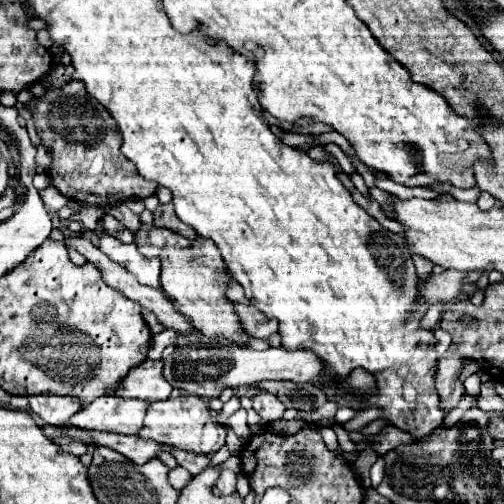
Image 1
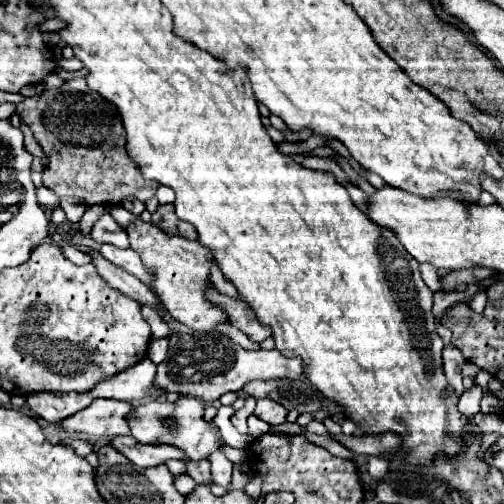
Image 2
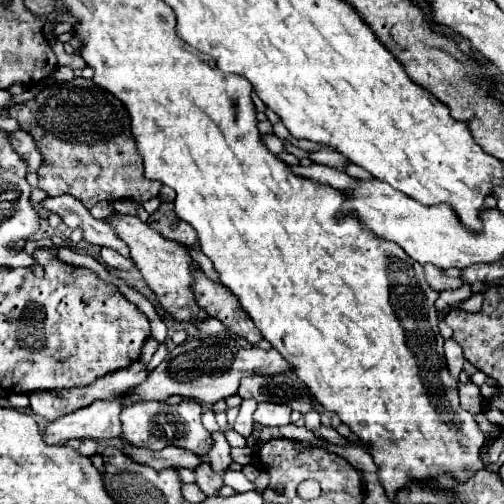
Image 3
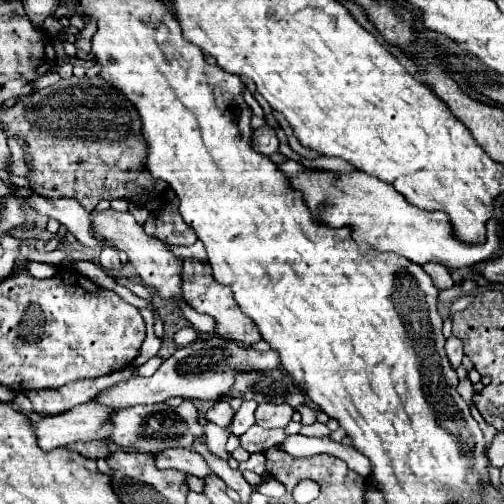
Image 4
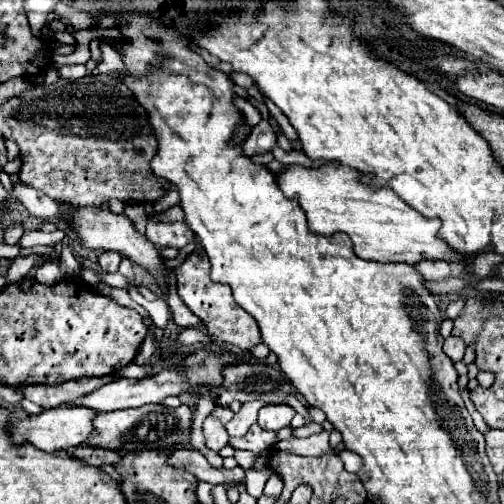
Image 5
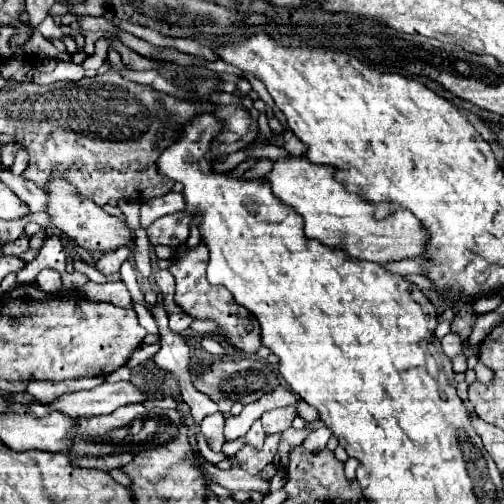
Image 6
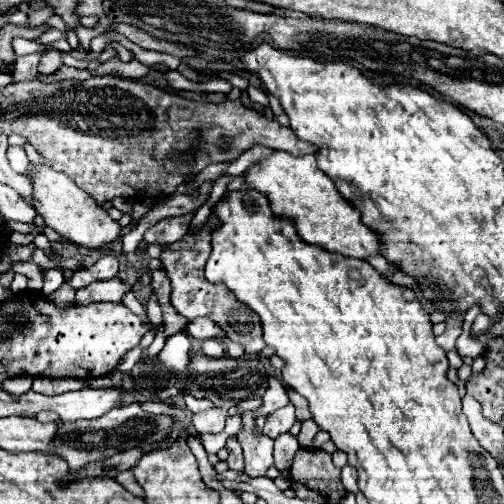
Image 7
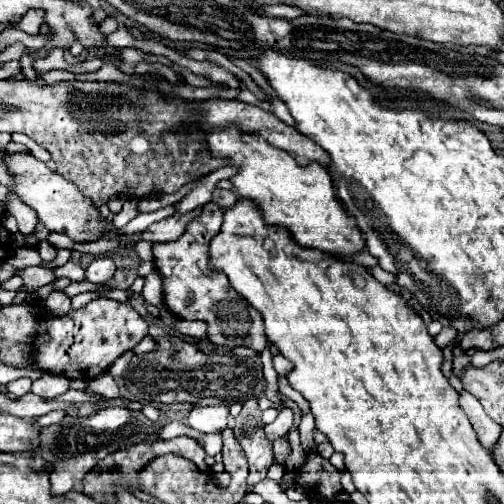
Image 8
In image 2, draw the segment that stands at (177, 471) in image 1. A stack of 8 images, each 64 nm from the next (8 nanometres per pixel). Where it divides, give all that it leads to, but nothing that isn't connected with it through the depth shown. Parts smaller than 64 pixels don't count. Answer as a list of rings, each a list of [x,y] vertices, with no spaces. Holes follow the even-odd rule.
[[[178,474],[176,478],[174,478],[174,486],[176,486],[176,490],[180,492],[180,494],[188,494],[192,488],[194,488],[194,480],[192,480],[192,476],[190,474]]]

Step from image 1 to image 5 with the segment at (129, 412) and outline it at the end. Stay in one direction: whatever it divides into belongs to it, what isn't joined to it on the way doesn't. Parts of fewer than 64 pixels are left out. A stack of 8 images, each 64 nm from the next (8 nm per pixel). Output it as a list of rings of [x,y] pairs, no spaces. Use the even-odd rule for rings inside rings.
[[[64,406],[64,408],[54,408],[54,410],[44,410],[38,416],[30,416],[30,418],[22,418],[22,420],[14,420],[12,422],[12,436],[14,442],[24,442],[28,440],[30,444],[34,444],[36,448],[44,450],[44,452],[54,452],[54,450],[68,450],[72,446],[84,444],[92,434],[94,434],[94,418],[100,412],[92,410],[92,408],[72,408],[72,406]]]

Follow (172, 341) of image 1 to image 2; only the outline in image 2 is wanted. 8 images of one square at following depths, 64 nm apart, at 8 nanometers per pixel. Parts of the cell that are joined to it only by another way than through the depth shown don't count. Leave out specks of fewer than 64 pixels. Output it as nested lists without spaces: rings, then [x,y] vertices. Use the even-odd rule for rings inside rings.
[[[166,336],[166,338],[156,338],[156,340],[152,340],[152,344],[150,344],[150,348],[148,348],[148,358],[154,362],[154,364],[160,364],[164,358],[166,358],[166,354],[168,354],[168,344],[170,344],[170,338]]]

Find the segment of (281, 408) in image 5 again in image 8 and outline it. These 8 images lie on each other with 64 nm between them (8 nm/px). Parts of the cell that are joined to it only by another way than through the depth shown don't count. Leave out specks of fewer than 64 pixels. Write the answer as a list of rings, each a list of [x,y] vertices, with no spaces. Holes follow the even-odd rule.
[[[282,408],[280,414],[278,414],[278,418],[274,422],[270,422],[270,424],[264,426],[268,440],[276,440],[276,438],[286,436],[290,432],[292,424],[294,424],[294,412],[290,408]]]

